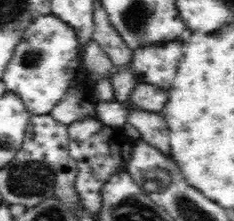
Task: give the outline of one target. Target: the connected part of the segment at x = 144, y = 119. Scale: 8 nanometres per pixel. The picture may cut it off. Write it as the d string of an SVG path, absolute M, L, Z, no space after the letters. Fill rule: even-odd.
M136 109L128 110L128 124L137 128L141 139L148 145L155 147L159 151L167 151L167 155L171 158L169 151L170 139L169 129L165 118L157 112L136 111Z

